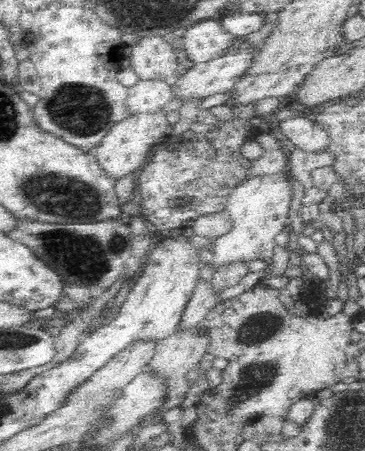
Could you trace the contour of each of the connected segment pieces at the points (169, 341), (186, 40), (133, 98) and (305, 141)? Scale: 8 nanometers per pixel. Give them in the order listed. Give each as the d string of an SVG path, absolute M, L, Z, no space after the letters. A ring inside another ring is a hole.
M179 323L170 334L156 341L157 346L154 357L147 365L150 366L150 370L160 370L160 374L170 378L172 392L170 392L170 398L168 398L168 404L166 404L164 410L179 406L183 398L186 398L188 389L191 387L188 374L203 367L202 358L207 354L210 342L210 330L208 330L208 327L190 328L190 325L182 327L182 323Z
M206 19L187 26L178 43L188 53L190 61L199 64L222 56L224 49L232 44L233 37L222 20Z
M139 78L134 86L129 88L129 108L131 113L154 112L158 108L171 106L174 103L173 79Z
M298 110L294 116L280 120L282 134L292 141L296 148L317 151L328 148L328 135L316 123L311 122Z

